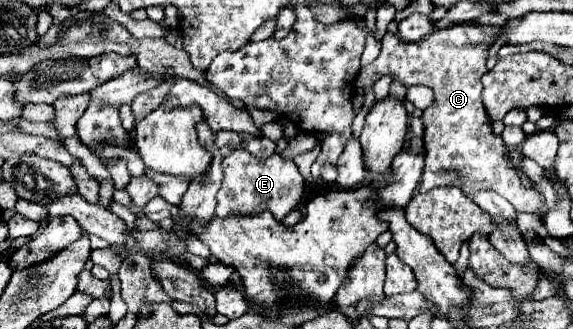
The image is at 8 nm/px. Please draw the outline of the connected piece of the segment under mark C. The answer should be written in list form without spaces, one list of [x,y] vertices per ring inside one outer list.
[[[472,23],[452,25],[444,31],[434,31],[420,41],[406,43],[396,35],[382,37],[382,51],[368,67],[360,69],[356,87],[364,89],[378,81],[382,75],[392,75],[404,85],[426,85],[434,91],[434,103],[422,115],[424,121],[424,149],[426,165],[420,179],[420,191],[430,191],[442,185],[460,187],[464,195],[472,195],[480,189],[492,189],[508,199],[516,211],[522,213],[546,213],[544,197],[534,189],[526,189],[520,183],[520,171],[512,167],[506,157],[504,143],[494,137],[490,119],[486,115],[480,91],[480,77],[486,69],[486,51],[498,39],[498,27],[480,27]]]

